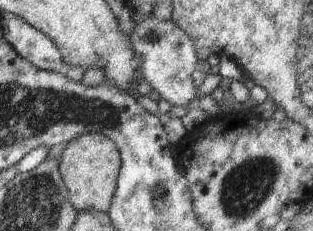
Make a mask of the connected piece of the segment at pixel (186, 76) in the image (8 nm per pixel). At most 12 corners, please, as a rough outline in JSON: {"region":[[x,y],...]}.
{"region":[[174,22],[130,35],[139,78],[176,107],[197,98],[199,54]]}

